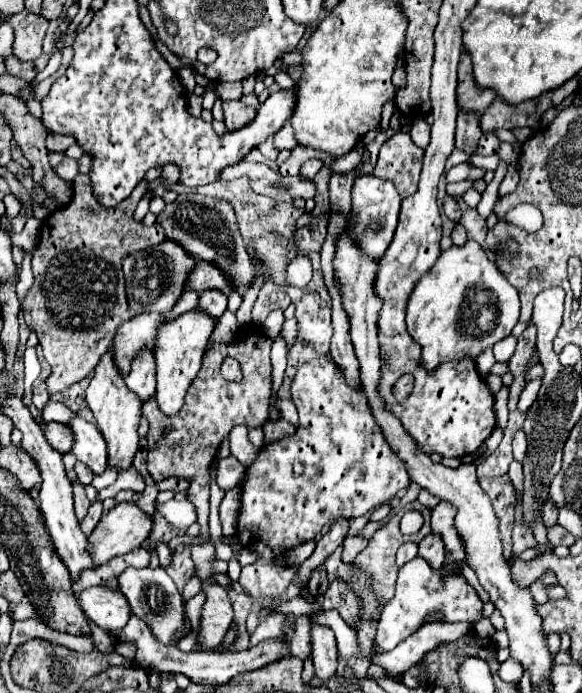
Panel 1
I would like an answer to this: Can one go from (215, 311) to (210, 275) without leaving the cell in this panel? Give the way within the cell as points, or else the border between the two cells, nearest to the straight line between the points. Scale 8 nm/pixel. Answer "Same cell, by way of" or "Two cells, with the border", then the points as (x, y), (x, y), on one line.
Two cells, with the border (200, 294), (206, 290), (216, 289), (217, 291), (221, 291), (221, 293), (224, 293), (226, 296), (228, 296)

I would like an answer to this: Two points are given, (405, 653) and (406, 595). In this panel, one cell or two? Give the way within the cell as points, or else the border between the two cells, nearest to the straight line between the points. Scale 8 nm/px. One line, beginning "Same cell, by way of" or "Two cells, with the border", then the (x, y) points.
Two cells, with the border (373, 657), (395, 650), (399, 643), (410, 637), (417, 629), (422, 628), (425, 623)

